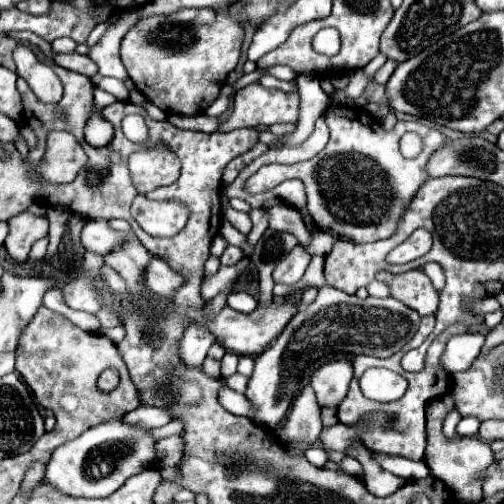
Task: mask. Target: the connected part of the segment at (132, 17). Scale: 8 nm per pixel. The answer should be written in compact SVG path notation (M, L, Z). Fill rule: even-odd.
M138 9L124 11L118 23L114 23L104 33L104 37L90 49L88 57L100 67L100 75L126 79L126 69L120 59L120 41L136 21L138 21Z

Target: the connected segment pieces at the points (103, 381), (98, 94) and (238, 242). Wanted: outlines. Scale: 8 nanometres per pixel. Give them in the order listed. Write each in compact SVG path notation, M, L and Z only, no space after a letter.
M106 369L98 379L98 389L104 393L110 393L116 385L118 385L118 371L114 369Z
M102 89L94 91L94 103L96 103L96 107L106 107L106 105L112 105L116 101L118 99L114 95L110 95L108 91L102 91Z
M226 220L222 221L220 232L229 244L237 247L241 247L243 242L246 240L246 236L239 233L239 231Z

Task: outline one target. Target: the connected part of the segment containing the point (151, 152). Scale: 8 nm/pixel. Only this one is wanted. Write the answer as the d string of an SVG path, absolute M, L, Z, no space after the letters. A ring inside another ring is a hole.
M162 143L140 149L128 157L130 177L138 193L148 193L156 187L176 181L176 157L174 151Z

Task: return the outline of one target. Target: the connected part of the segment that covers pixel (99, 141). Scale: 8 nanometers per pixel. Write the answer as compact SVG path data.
M92 117L86 125L86 141L92 147L106 147L110 145L110 141L114 139L114 127L100 119L100 117Z

